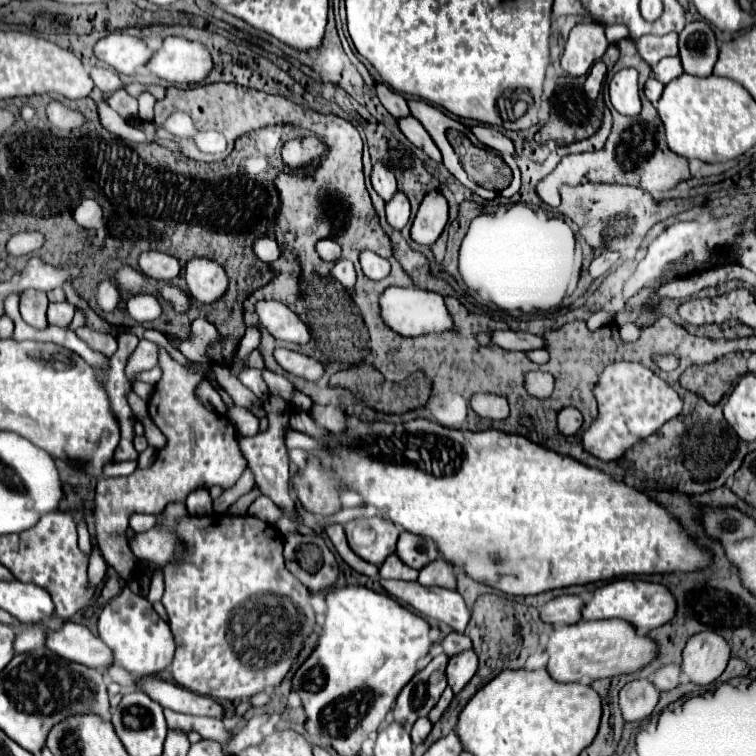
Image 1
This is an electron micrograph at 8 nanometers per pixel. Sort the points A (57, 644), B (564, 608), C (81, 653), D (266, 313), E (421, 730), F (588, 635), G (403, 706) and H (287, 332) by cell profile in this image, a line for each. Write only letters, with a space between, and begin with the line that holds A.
A C
B
D H
E
F
G

